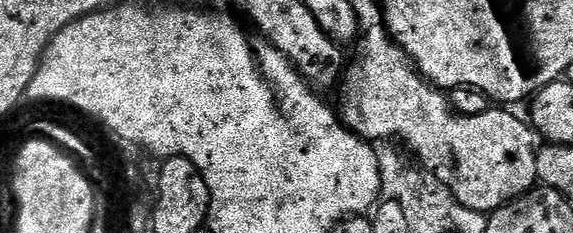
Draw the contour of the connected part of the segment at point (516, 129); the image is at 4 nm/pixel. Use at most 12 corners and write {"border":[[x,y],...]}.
{"border":[[384,25],[343,74],[343,121],[406,142],[455,202],[492,212],[538,185],[534,131],[458,116]]}

